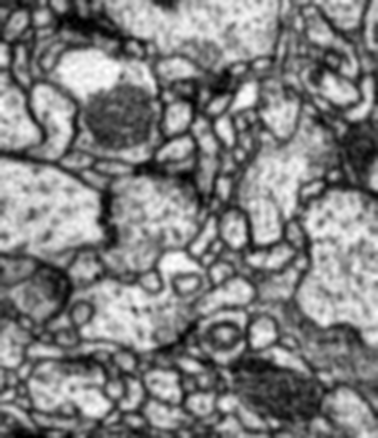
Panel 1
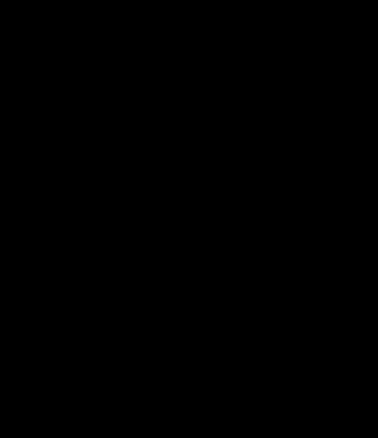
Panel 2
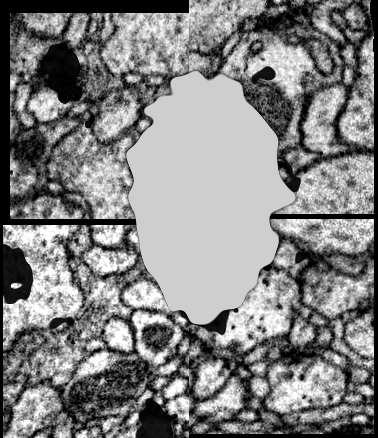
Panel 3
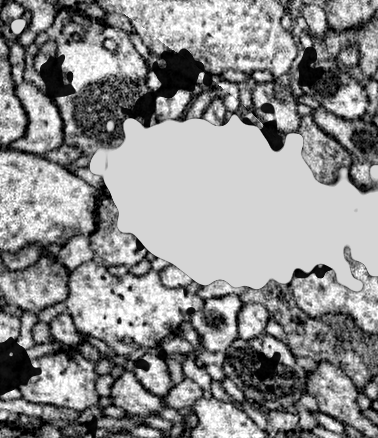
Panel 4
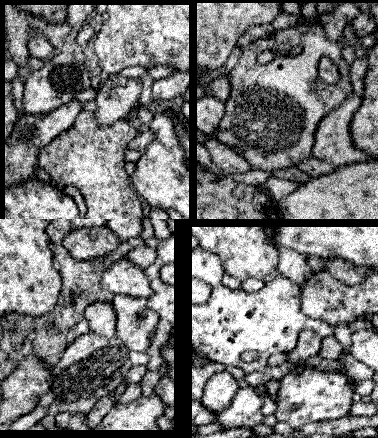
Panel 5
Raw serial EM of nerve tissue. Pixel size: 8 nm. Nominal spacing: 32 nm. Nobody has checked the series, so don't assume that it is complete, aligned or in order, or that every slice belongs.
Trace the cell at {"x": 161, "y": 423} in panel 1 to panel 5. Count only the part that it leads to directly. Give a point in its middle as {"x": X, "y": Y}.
{"x": 246, "y": 410}

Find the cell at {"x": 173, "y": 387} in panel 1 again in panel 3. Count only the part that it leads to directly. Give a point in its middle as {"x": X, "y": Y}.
{"x": 213, "y": 374}

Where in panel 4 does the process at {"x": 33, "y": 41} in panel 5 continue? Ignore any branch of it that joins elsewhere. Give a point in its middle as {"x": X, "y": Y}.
{"x": 347, "y": 57}

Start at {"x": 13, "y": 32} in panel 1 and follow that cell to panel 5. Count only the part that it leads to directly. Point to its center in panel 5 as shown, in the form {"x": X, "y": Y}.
{"x": 364, "y": 24}

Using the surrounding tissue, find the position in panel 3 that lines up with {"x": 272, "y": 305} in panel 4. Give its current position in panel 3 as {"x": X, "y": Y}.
{"x": 99, "y": 319}

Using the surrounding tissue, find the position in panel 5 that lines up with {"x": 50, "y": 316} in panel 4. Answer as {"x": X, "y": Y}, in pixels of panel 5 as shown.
{"x": 321, "y": 333}

